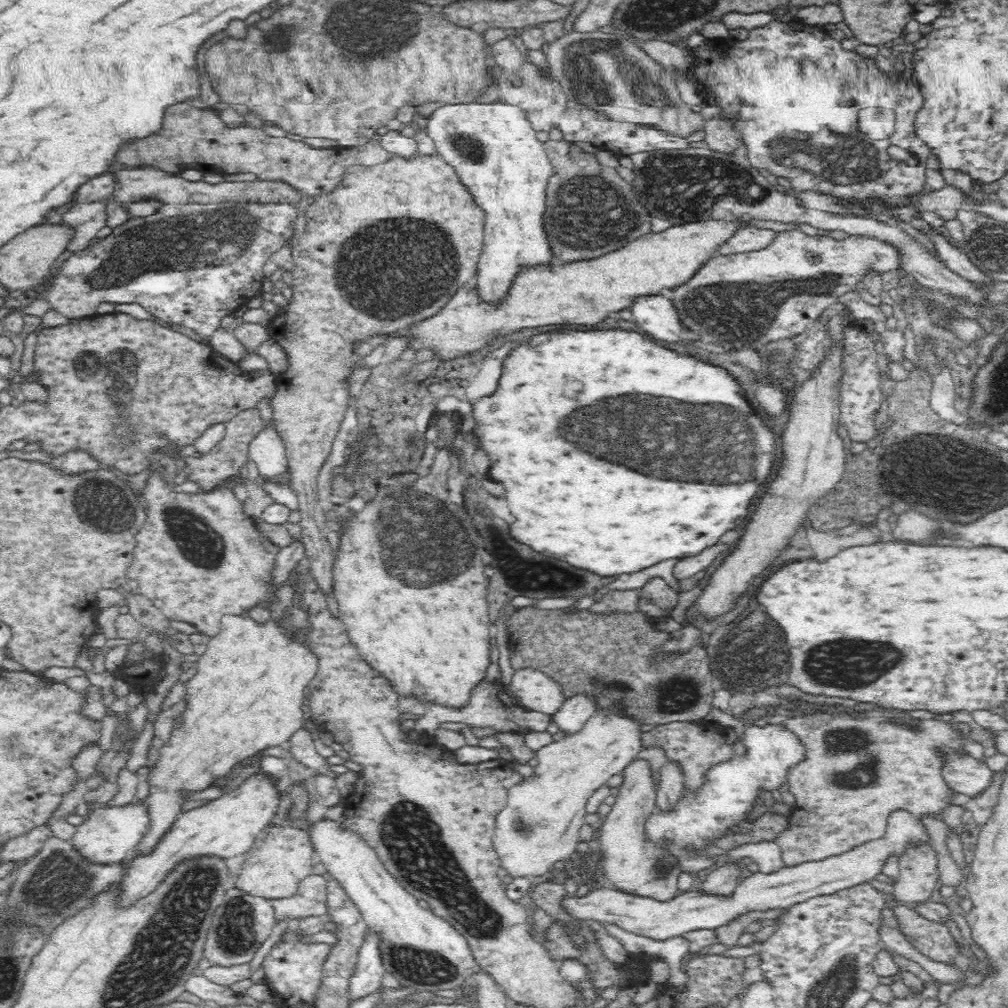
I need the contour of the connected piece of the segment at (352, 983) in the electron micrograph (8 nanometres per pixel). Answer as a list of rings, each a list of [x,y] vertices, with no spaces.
[[[368,932],[360,947],[357,960],[355,971],[348,978],[346,997],[348,997],[349,1003],[375,993],[382,986],[382,976],[384,976],[385,968],[380,961],[376,935]]]

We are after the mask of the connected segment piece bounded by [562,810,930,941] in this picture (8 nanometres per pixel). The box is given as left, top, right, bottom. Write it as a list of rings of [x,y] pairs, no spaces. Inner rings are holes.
[[[896,810],[892,812],[882,836],[866,841],[864,844],[858,844],[839,855],[828,856],[824,860],[808,861],[790,867],[784,866],[785,868],[772,874],[746,873],[740,880],[740,884],[728,896],[704,892],[702,889],[693,887],[670,900],[660,901],[601,885],[581,897],[573,895],[564,897],[562,906],[576,921],[589,918],[598,922],[615,924],[640,936],[663,941],[687,932],[717,929],[738,916],[747,915],[748,912],[787,909],[813,896],[834,894],[863,883],[874,883],[874,879],[882,873],[883,866],[888,859],[900,858],[912,848],[928,845],[930,845],[930,836],[923,822],[912,817],[910,812]]]

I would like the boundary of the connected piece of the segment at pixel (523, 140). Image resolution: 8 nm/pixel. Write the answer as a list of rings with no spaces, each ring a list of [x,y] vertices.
[[[504,103],[448,104],[428,117],[426,133],[436,152],[456,168],[460,180],[486,212],[484,252],[478,264],[479,295],[498,301],[508,292],[521,265],[550,265],[548,237],[542,228],[544,192],[552,165],[522,108]]]

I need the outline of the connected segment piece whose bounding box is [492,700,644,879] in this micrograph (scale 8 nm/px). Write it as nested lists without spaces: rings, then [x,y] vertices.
[[[616,700],[604,708],[598,708],[579,732],[568,734],[562,740],[536,751],[538,764],[534,768],[534,776],[510,787],[506,806],[495,817],[492,844],[500,865],[512,878],[540,878],[549,869],[553,869],[556,862],[568,861],[577,855],[576,844],[579,842],[579,832],[585,824],[589,799],[608,779],[621,775],[625,766],[632,763],[644,748],[643,733],[640,732],[644,719],[630,715],[628,710],[630,705],[626,705],[624,700]]]

